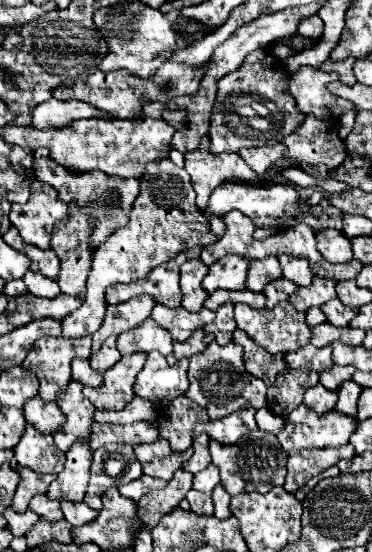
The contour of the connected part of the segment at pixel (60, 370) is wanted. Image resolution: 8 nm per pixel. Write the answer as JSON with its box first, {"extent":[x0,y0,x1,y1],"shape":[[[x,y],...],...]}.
{"extent":[23,336,91,402],"shape":[[[91,336],[67,340],[67,338],[39,338],[23,368],[35,372],[39,378],[39,396],[43,402],[53,402],[71,380],[71,360],[91,356]]]}

